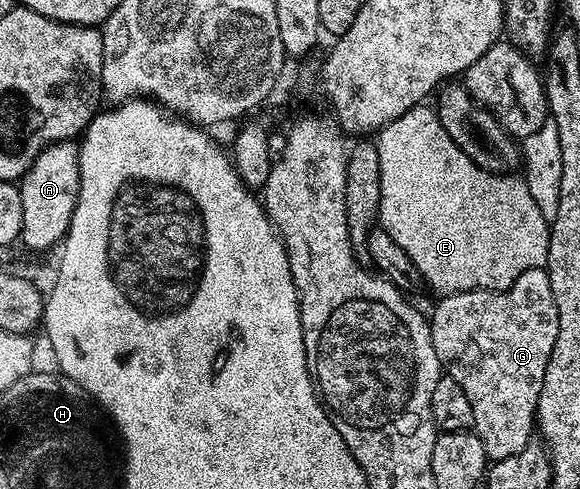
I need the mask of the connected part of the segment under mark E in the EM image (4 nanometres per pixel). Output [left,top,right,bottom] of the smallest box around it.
[377,103,551,294]

